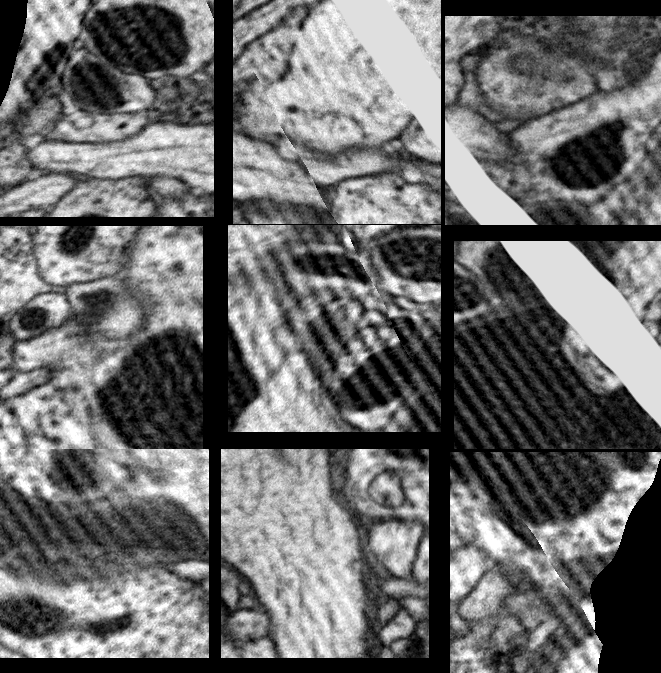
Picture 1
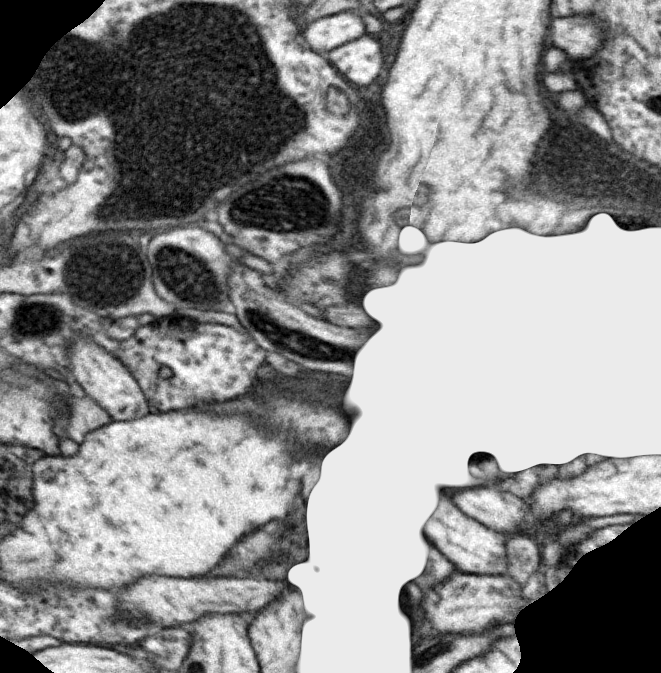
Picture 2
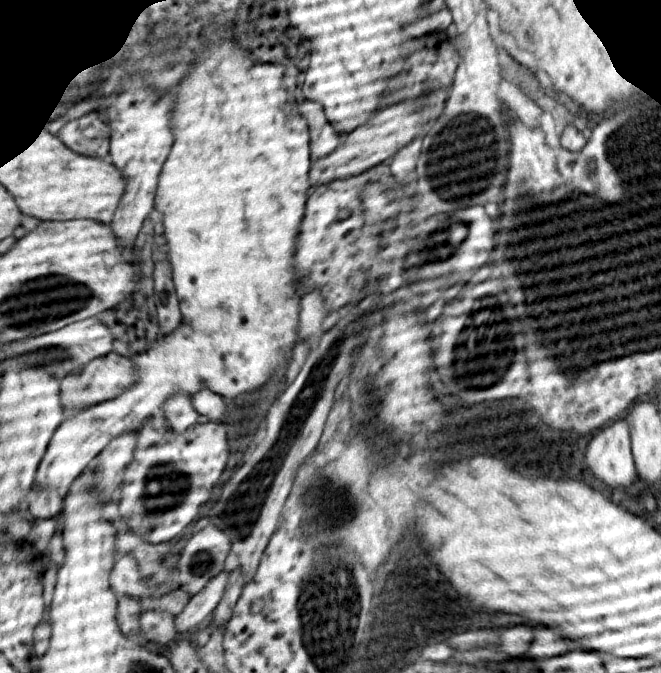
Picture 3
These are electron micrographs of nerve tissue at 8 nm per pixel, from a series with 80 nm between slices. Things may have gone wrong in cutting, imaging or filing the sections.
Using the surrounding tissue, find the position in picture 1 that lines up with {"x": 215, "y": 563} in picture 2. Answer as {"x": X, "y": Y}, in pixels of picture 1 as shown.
{"x": 299, "y": 35}

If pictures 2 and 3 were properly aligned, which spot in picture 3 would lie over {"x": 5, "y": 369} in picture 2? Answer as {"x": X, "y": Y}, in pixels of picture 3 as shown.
{"x": 385, "y": 59}

